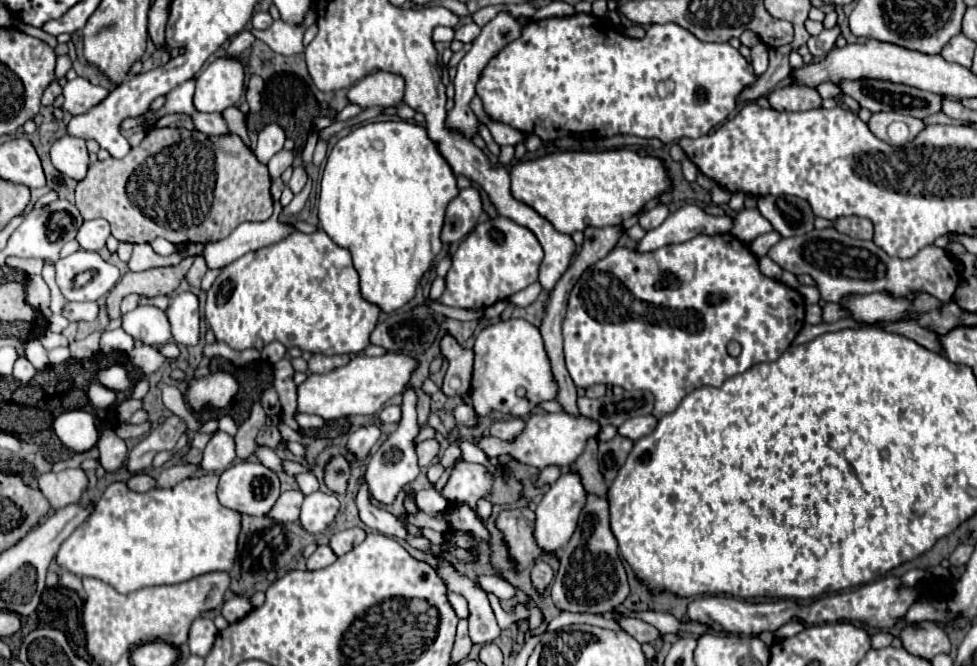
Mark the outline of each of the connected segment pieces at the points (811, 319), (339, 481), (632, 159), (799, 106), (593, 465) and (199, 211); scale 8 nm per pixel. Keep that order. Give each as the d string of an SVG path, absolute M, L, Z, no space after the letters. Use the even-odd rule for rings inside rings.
M819 304L807 305L805 309L805 322L817 325L822 323L822 309Z
M343 455L331 457L331 461L325 465L325 485L333 493L347 493L347 483L351 477L351 463Z
M629 149L557 151L539 159L517 161L511 165L509 175L513 197L533 207L561 233L585 231L587 225L619 225L671 187L657 157L639 157Z
M785 85L767 95L767 101L777 111L805 111L821 107L821 97L813 87Z
M595 437L587 439L585 451L571 465L571 471L581 477L581 483L583 483L587 493L593 491L595 495L605 497L607 487L605 487L605 481L603 481L603 477L599 473L599 467L597 467L597 439Z
M155 129L139 147L133 147L123 159L109 157L89 165L85 179L75 187L75 205L83 219L105 219L111 225L111 235L125 243L151 243L163 237L175 245L211 243L225 239L237 225L245 221L267 221L273 215L271 177L267 165L259 163L237 135L223 135L219 143L199 131L187 129Z

